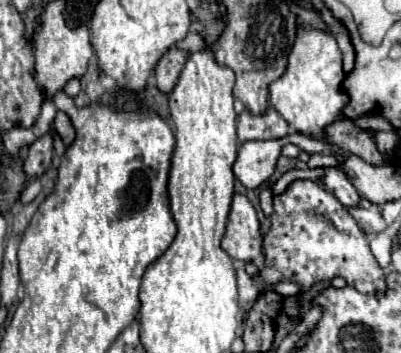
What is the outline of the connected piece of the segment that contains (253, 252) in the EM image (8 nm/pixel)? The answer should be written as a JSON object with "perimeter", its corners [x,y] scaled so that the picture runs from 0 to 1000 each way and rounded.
{"perimeter":[[[584,552],[554,705],[594,739],[623,745],[653,722],[653,660],[633,581],[613,552]]]}

